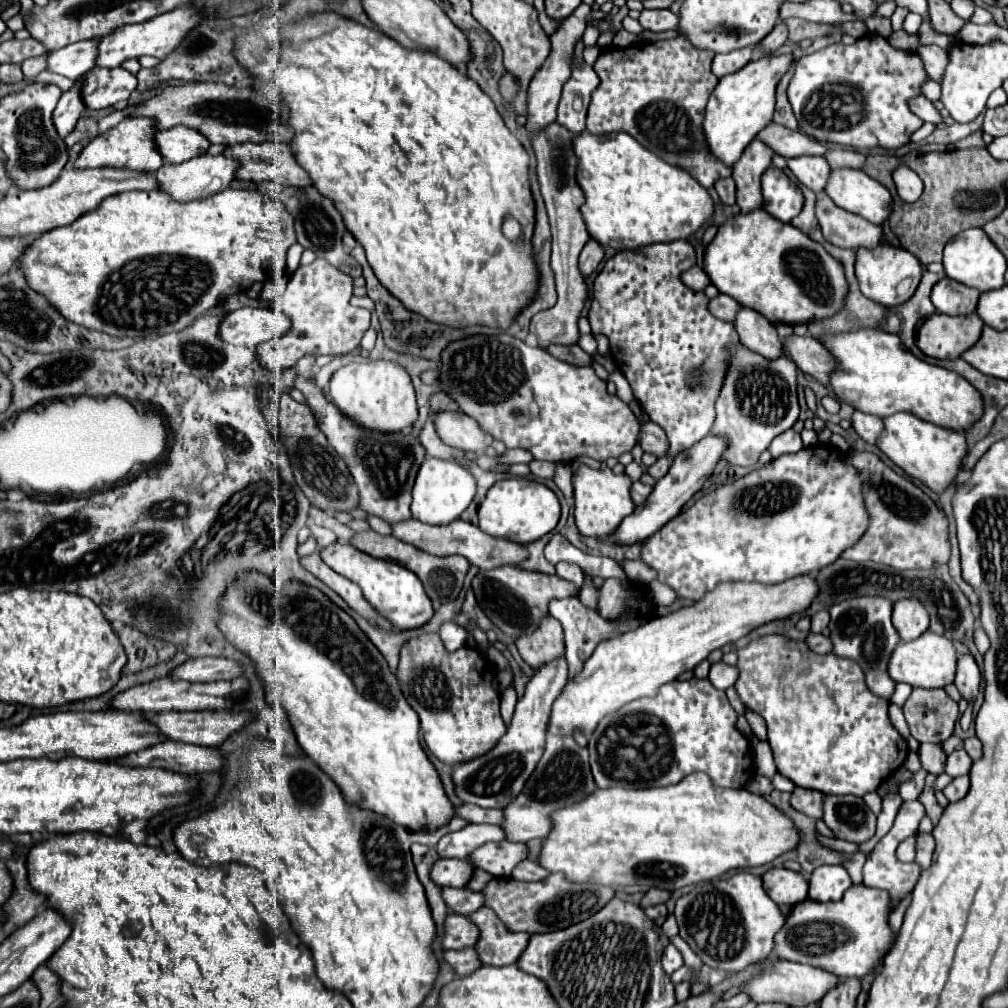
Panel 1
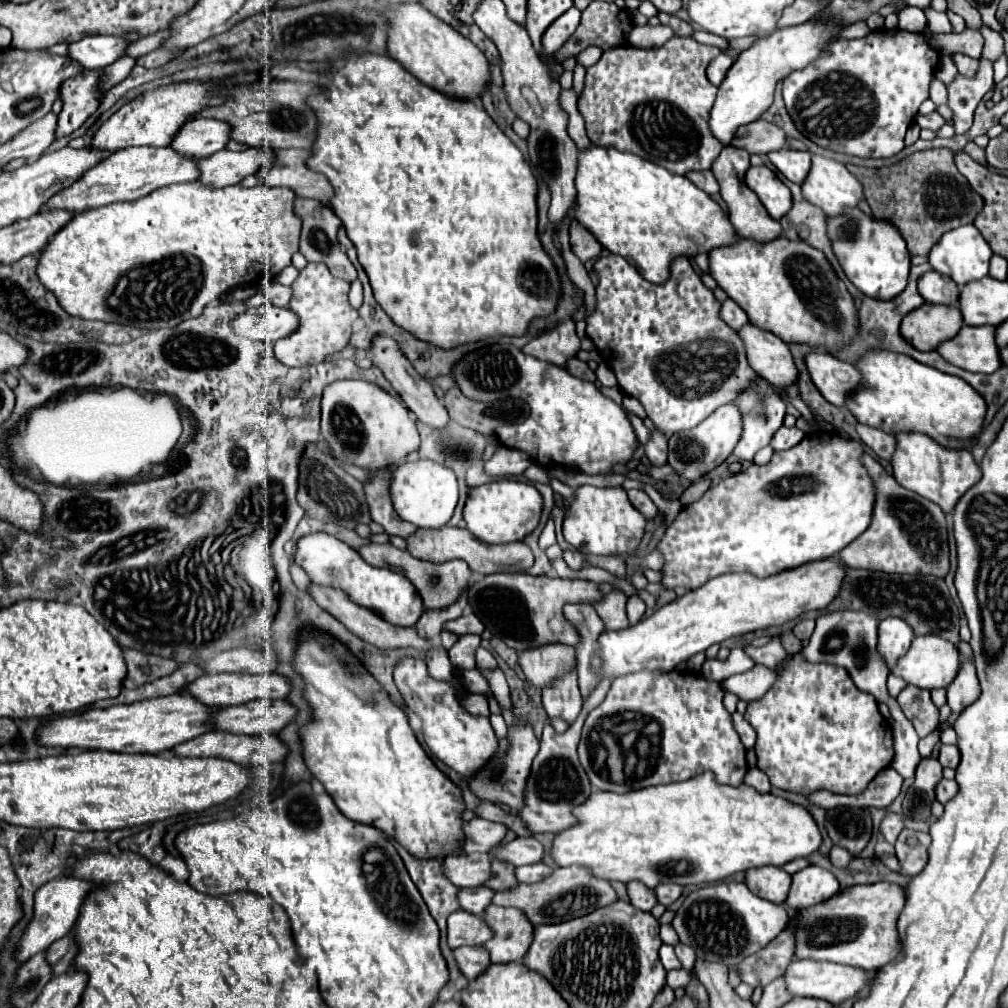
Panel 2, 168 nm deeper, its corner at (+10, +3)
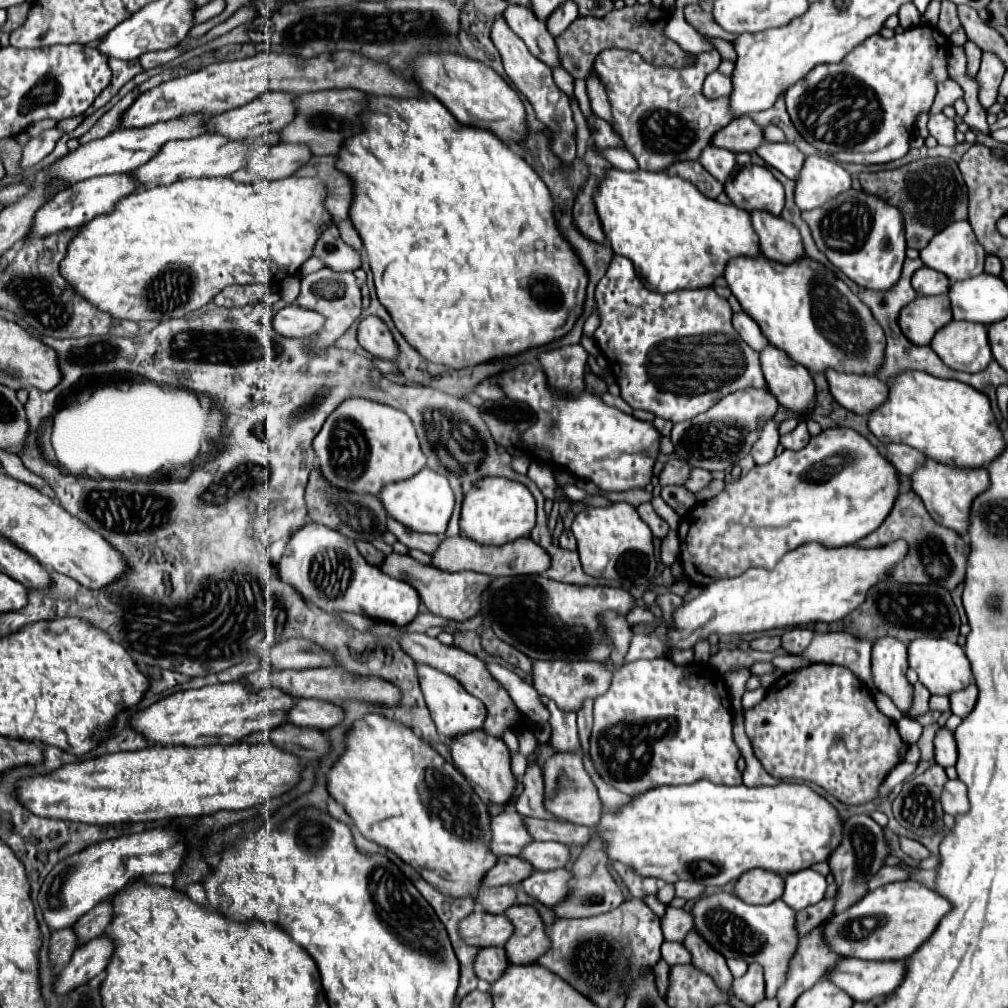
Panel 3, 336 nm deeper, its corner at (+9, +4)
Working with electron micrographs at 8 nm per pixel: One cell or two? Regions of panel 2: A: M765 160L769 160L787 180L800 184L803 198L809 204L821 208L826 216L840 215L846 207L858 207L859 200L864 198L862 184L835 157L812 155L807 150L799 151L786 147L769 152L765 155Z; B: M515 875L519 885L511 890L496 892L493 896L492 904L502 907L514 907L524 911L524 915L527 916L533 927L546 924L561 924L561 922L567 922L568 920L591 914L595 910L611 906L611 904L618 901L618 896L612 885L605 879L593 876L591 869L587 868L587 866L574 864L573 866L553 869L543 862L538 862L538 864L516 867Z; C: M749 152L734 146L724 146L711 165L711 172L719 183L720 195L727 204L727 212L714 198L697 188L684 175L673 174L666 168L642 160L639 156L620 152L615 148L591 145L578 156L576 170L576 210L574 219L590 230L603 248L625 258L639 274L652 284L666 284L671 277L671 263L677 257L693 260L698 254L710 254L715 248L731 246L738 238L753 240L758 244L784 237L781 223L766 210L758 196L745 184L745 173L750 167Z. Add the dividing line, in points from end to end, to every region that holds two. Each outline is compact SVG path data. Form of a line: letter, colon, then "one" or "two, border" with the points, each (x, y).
A: two, border (812, 155), (810, 168), (801, 184)
B: two, border (554, 871), (535, 883), (519, 883)
C: two, border (727, 212), (730, 222), (739, 236)

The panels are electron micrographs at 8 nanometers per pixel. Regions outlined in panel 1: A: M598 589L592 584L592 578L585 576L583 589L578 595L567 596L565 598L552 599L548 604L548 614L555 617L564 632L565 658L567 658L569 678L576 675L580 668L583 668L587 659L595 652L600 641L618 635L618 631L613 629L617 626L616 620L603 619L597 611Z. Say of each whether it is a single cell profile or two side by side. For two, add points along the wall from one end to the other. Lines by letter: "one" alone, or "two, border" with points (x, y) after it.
A: two, border (577, 595), (583, 603), (596, 611)

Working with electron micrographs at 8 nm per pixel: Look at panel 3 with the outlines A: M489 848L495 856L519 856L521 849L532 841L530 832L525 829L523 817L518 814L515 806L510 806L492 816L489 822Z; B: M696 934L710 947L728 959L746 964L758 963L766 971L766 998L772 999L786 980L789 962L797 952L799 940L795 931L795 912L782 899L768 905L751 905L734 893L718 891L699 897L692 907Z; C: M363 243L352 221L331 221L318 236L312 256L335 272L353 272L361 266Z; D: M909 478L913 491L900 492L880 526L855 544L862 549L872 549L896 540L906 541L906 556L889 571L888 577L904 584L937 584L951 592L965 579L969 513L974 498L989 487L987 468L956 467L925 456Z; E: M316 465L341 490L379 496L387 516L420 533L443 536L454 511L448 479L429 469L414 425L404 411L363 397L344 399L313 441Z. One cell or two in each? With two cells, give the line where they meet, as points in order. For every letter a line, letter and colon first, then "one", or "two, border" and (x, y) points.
A: one
B: one
C: two, border (337, 222), (339, 236), (349, 246), (361, 251)
D: two, border (912, 491), (917, 494), (927, 512), (939, 524), (952, 528), (965, 536)
E: two, border (426, 466), (412, 476), (386, 483), (379, 490), (379, 495)

